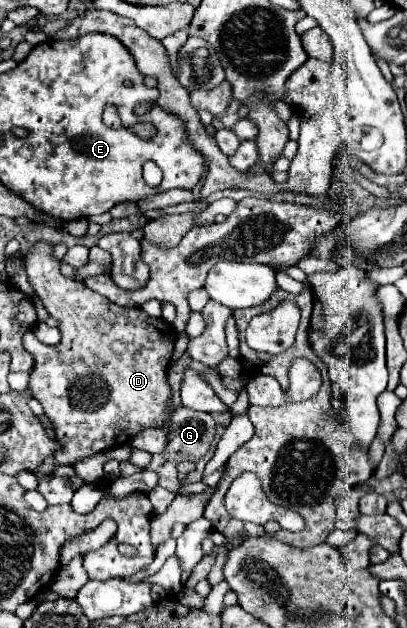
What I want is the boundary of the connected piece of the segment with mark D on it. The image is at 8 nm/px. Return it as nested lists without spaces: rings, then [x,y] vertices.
[[[34,243],[34,247],[24,255],[24,265],[28,281],[34,285],[44,309],[60,321],[58,329],[62,333],[62,341],[52,347],[40,343],[30,333],[24,337],[24,347],[36,359],[36,367],[30,377],[30,389],[42,403],[44,413],[48,413],[48,419],[56,431],[56,441],[60,443],[58,453],[44,459],[40,473],[52,473],[56,465],[74,465],[76,461],[92,457],[94,453],[126,445],[128,437],[134,437],[142,429],[166,425],[170,419],[170,387],[166,381],[166,369],[178,337],[174,325],[146,315],[140,307],[130,309],[114,305],[106,297],[90,291],[84,283],[66,279],[60,273],[62,261],[54,257],[54,243]]]

